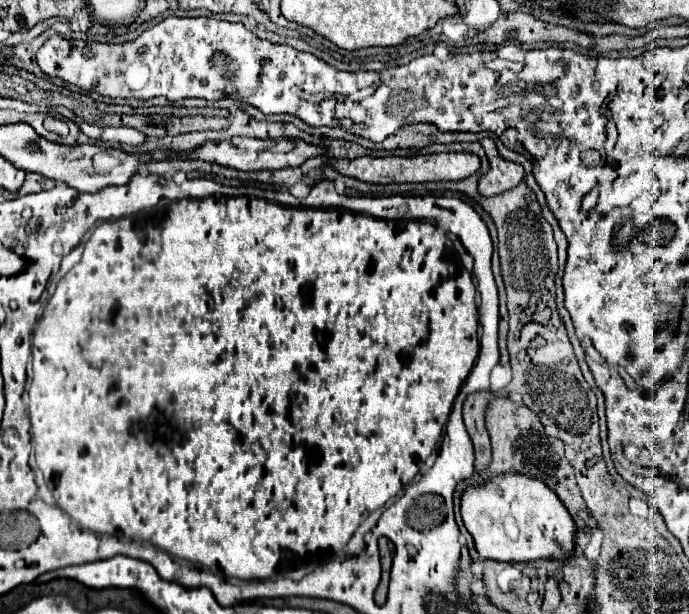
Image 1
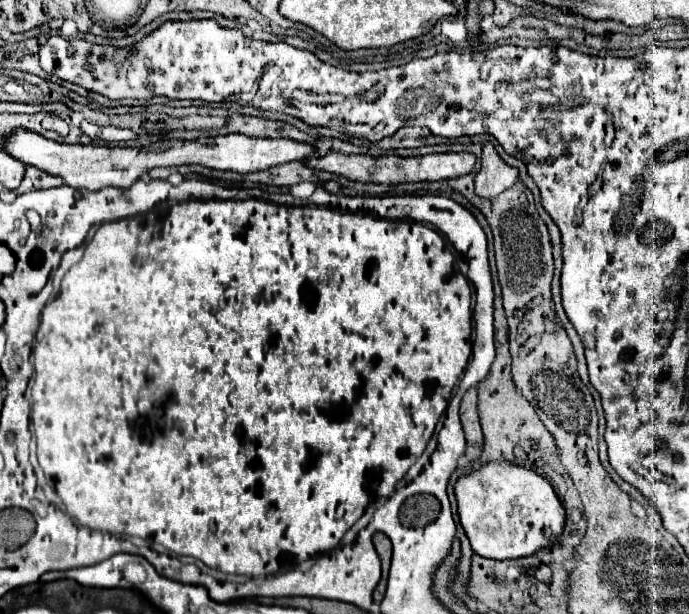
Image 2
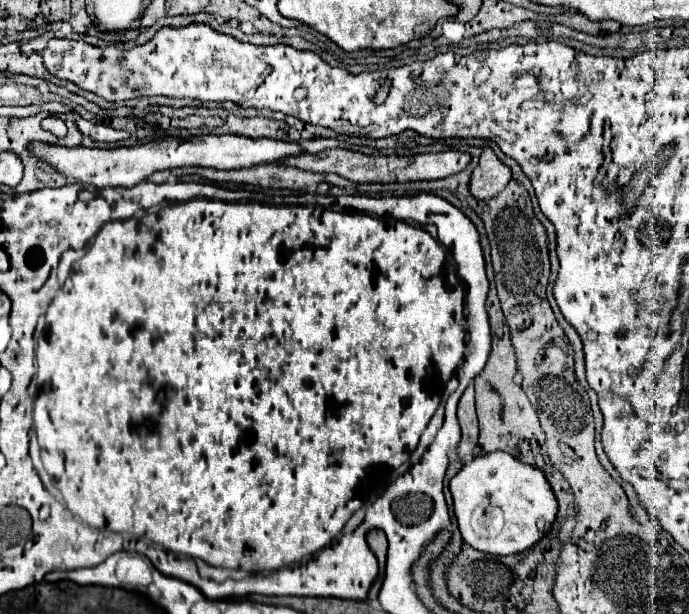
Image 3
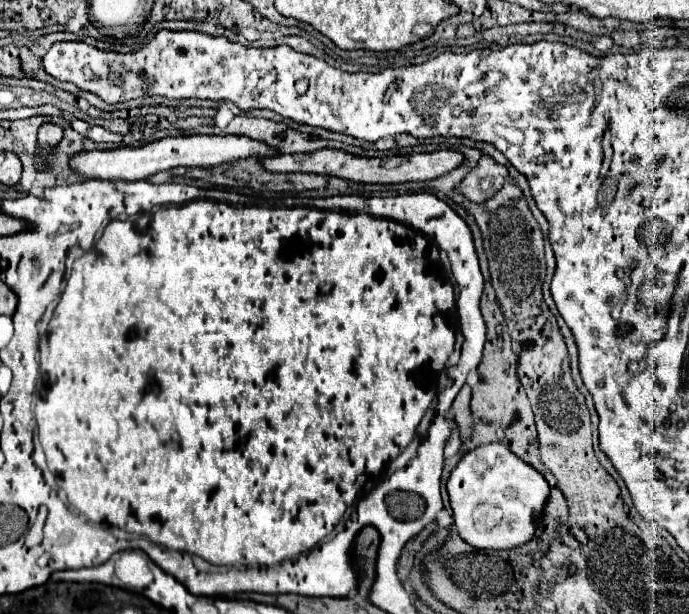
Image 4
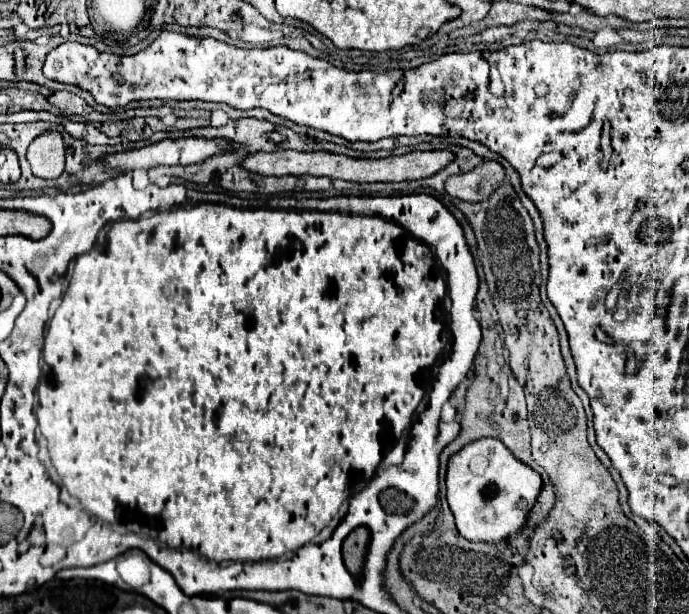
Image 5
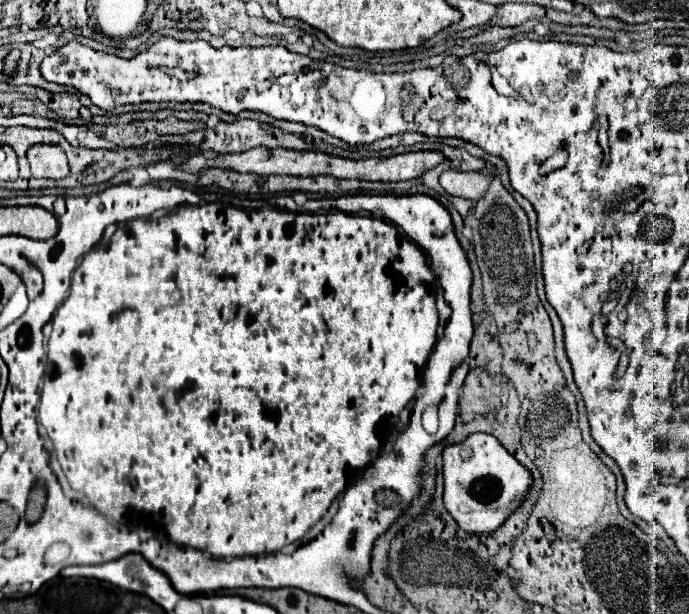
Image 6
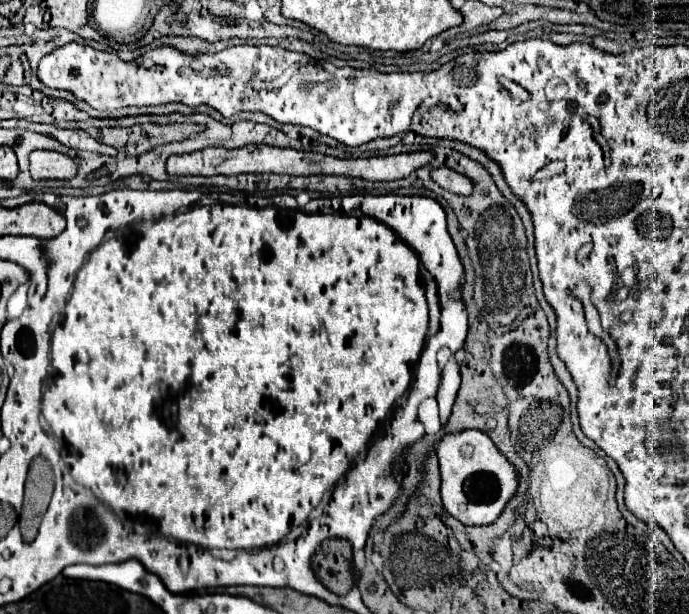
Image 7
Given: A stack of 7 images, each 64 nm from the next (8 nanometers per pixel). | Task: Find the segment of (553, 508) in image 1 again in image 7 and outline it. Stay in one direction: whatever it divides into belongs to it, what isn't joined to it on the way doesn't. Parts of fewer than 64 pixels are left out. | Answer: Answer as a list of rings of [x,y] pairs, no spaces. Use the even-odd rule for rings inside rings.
[[[462,430],[444,434],[436,444],[440,464],[440,496],[444,508],[468,526],[492,524],[518,486],[518,476],[512,464],[498,452],[498,448],[480,430]]]

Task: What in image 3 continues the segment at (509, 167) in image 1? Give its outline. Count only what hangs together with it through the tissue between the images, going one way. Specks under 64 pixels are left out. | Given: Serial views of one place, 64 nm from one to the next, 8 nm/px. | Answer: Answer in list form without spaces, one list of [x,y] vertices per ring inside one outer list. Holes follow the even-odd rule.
[[[484,148],[480,164],[470,176],[470,194],[476,200],[490,200],[498,192],[502,192],[510,180],[512,180],[510,168],[504,166],[490,148]]]

